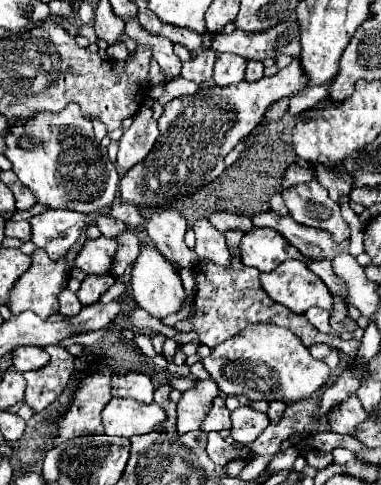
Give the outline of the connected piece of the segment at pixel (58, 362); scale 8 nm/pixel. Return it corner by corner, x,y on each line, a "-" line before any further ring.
45,348
45,350
51,356
51,362
41,370
31,370
23,374
27,380
25,402
35,412
41,412
51,402
57,400
57,396
69,384
73,372
73,356
65,348

